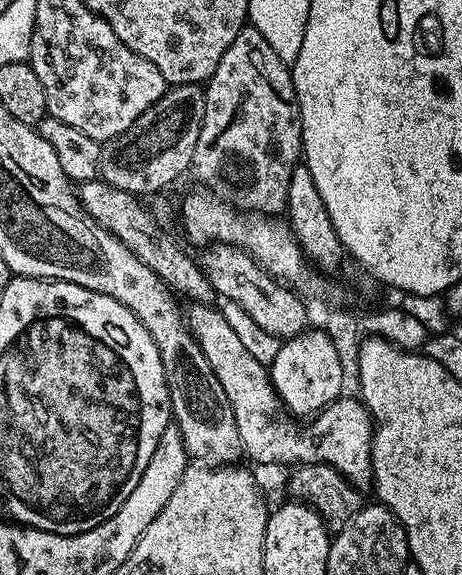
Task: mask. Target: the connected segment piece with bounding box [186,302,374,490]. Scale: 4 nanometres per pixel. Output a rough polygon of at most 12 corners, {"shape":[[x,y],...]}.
{"shape":[[221,309],[186,323],[222,382],[245,457],[329,464],[372,484],[372,416],[359,399],[293,422],[269,369]]}

